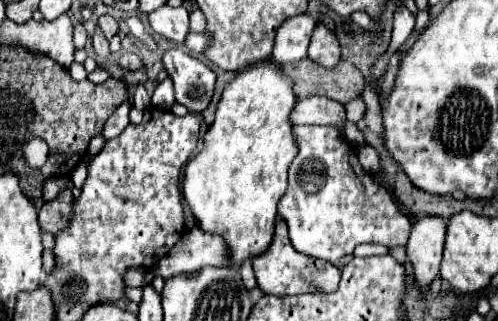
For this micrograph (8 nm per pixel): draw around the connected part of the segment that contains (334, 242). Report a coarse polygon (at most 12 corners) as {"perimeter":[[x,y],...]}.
{"perimeter":[[332,125],[294,129],[278,203],[296,251],[338,263],[412,223]]}

